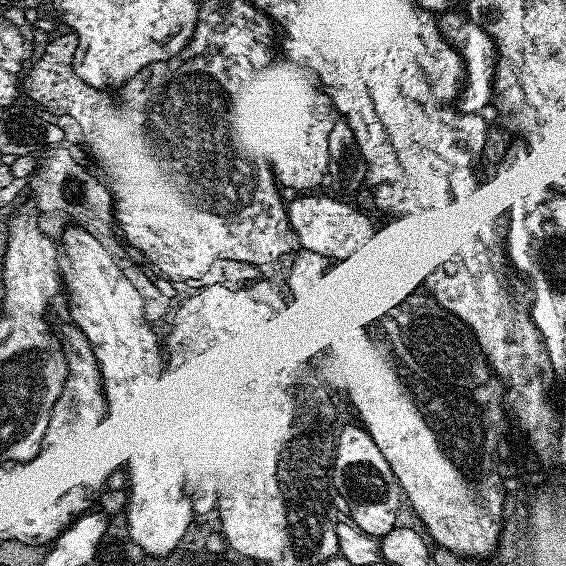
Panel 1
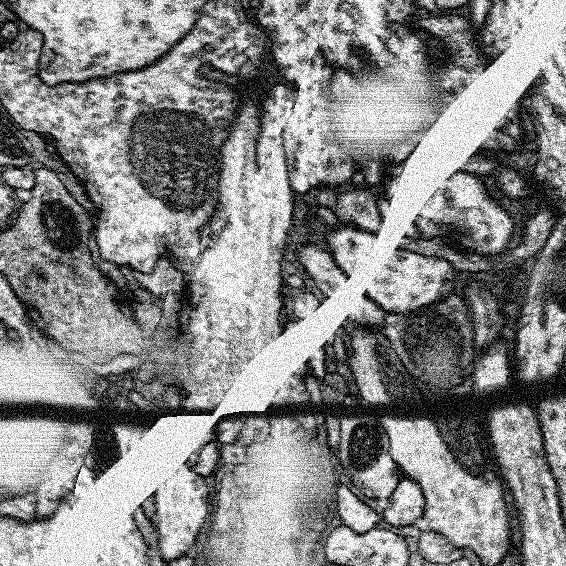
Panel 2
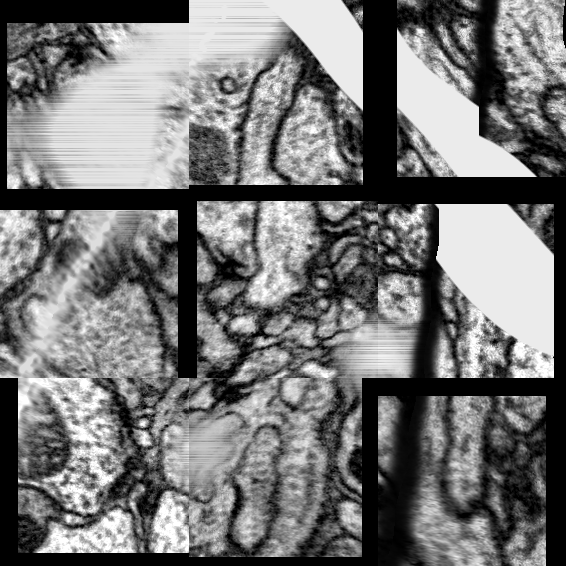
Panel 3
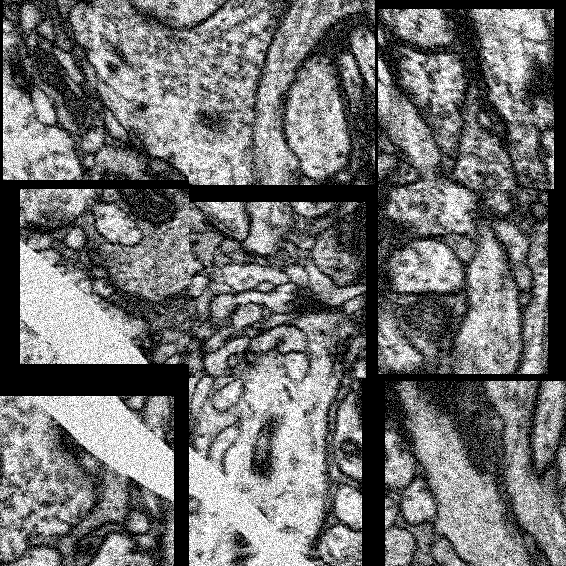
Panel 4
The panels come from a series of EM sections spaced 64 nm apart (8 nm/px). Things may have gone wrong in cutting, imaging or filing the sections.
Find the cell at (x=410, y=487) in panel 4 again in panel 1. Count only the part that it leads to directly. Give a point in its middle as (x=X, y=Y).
(x=406, y=547)

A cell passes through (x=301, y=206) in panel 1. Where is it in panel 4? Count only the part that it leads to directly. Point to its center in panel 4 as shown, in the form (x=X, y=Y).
(x=420, y=267)

